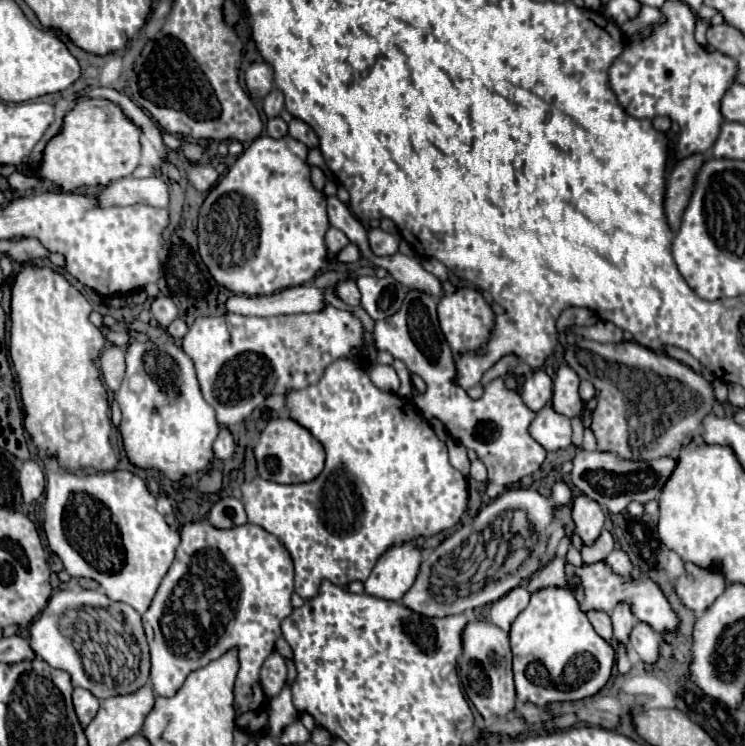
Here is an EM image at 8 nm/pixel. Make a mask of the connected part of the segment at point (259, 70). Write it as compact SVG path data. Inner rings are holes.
M252 63L246 69L246 87L252 99L264 99L272 89L272 69L268 63Z

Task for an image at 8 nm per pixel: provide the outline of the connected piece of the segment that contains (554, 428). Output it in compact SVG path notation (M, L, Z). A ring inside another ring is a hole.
M550 405L542 407L536 413L528 431L546 451L566 449L570 445L570 437L572 437L570 419L564 415L558 415Z

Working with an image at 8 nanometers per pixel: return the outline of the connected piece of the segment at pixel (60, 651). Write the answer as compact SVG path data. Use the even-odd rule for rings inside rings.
M56 593L56 595L50 599L50 603L48 603L48 607L42 611L42 615L38 615L38 617L34 619L34 623L30 625L30 645L32 645L32 649L34 649L34 651L36 651L36 655L38 655L40 659L44 659L50 667L66 671L66 673L70 675L70 679L72 679L72 685L74 685L74 687L88 689L88 691L90 691L90 693L94 693L98 699L106 699L106 697L116 695L114 691L110 691L110 689L108 689L108 687L104 687L102 683L94 683L94 681L86 675L86 671L84 671L84 667L82 667L82 661L80 661L78 651L74 649L72 641L70 641L66 635L62 635L62 631L60 631L60 617L64 615L66 607L70 607L70 605L66 605L66 603L62 605L62 593Z

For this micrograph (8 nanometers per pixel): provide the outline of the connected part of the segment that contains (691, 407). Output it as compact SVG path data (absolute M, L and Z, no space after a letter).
M588 341L586 347L568 347L566 363L578 373L580 379L588 379L598 395L596 409L592 413L592 433L596 437L598 451L618 453L622 459L630 461L652 461L654 457L670 457L674 451L686 441L690 433L698 433L702 427L702 417L712 413L714 405L714 389L712 383L696 373L688 365L646 349L634 341L622 343L596 343Z

